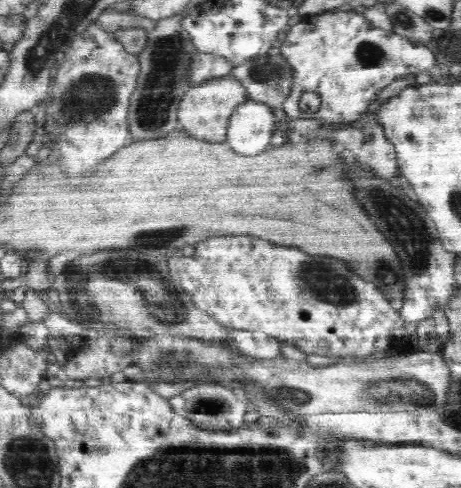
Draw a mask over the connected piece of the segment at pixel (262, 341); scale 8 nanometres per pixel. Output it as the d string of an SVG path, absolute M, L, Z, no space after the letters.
M231 328L228 336L232 345L243 355L257 359L273 359L281 356L281 345L278 339L263 332L250 332Z

